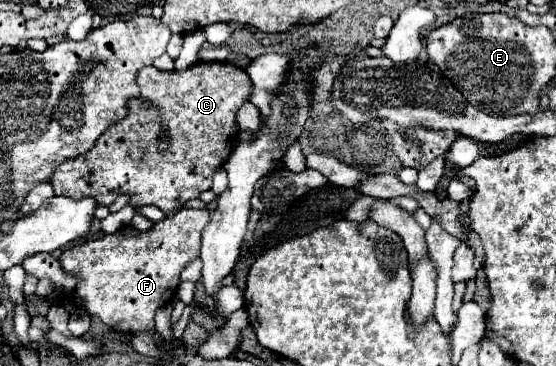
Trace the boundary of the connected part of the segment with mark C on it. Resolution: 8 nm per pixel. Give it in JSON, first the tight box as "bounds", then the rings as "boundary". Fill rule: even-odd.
{"bounds":[50,63,250,215],"boundary":[[[198,63],[184,71],[146,67],[138,73],[138,87],[140,97],[130,101],[130,113],[108,127],[88,153],[64,161],[54,171],[50,183],[56,195],[94,197],[104,207],[120,195],[130,195],[130,205],[156,205],[168,215],[212,187],[212,175],[236,145],[236,113],[250,99],[246,71],[232,63]],[[162,135],[168,141],[166,151],[160,151]]]}

